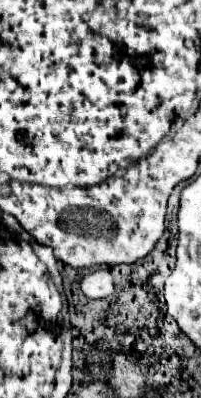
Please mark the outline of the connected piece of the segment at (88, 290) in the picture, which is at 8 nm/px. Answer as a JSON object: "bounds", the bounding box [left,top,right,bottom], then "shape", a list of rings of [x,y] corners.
{"bounds":[81,269,115,299],"shape":[[[99,269],[99,271],[93,271],[93,273],[87,273],[83,279],[81,279],[81,291],[85,297],[89,299],[103,299],[103,297],[109,297],[115,289],[113,285],[113,277],[109,273],[109,269]]]}

